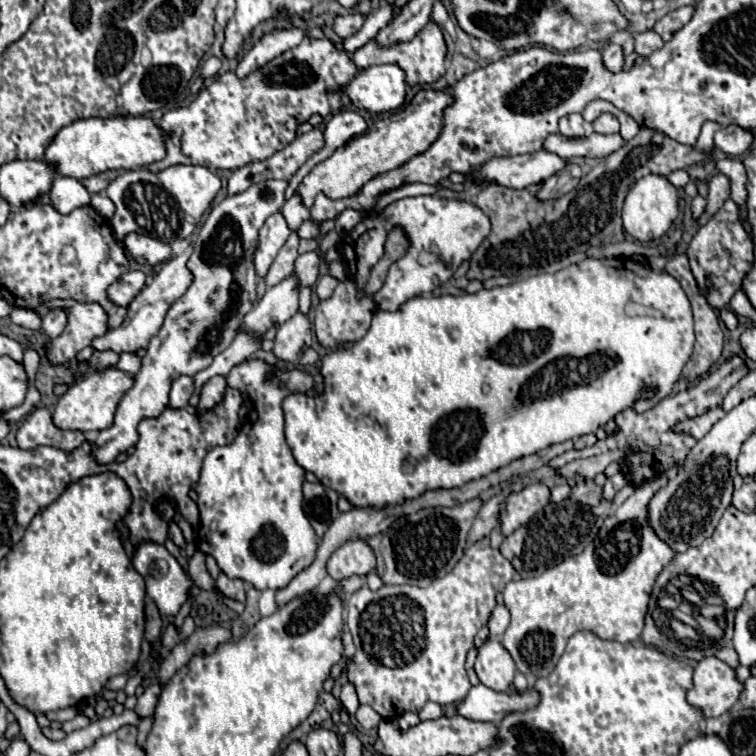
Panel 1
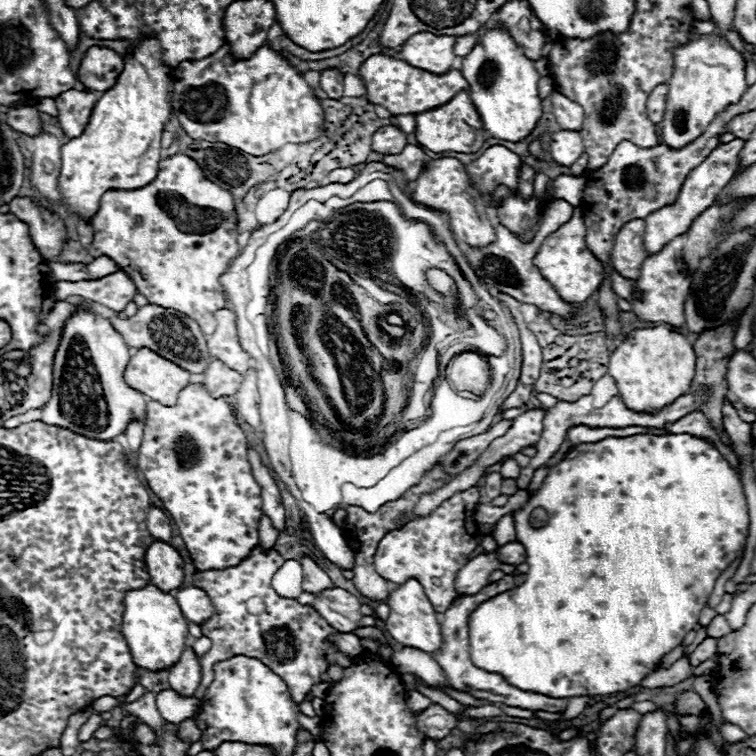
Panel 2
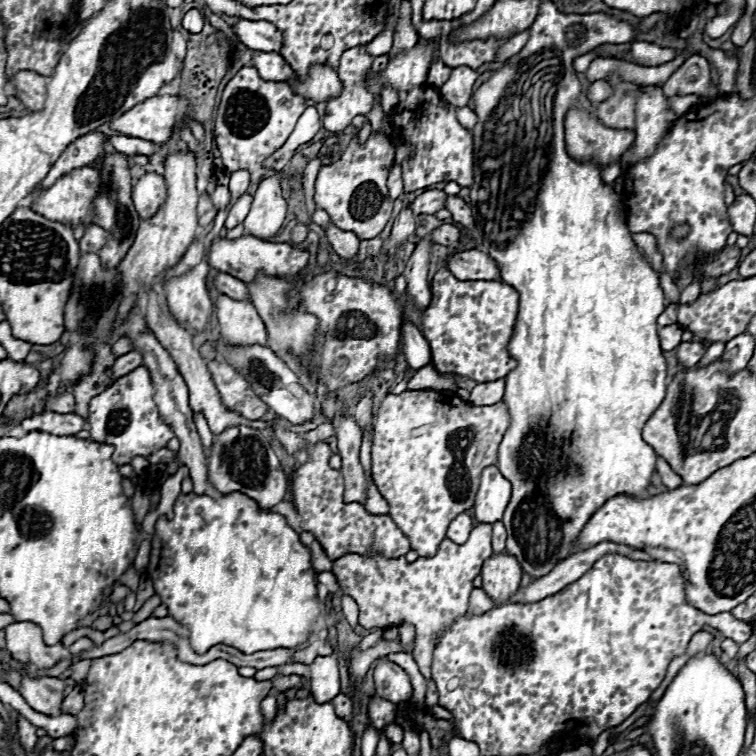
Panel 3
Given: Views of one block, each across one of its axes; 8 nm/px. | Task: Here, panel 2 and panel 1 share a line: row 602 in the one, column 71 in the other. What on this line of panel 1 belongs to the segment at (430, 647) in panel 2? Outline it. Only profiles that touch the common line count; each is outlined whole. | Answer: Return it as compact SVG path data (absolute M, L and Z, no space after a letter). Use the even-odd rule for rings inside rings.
M106 368L98 372L90 372L82 382L76 382L64 396L58 398L52 410L52 422L60 430L80 430L80 432L92 432L92 430L104 430L112 426L116 406L124 392L132 386L132 378L126 376L118 368Z

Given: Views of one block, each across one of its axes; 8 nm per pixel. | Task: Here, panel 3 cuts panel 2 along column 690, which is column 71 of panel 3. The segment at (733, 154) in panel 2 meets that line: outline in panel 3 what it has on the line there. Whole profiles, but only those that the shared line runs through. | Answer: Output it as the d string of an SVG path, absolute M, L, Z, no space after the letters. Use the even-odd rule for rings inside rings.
M90 166L84 168L76 168L64 176L60 176L60 180L56 180L50 188L34 188L30 192L30 208L42 216L46 216L48 220L56 220L56 222L64 222L64 224L72 224L76 226L78 222L84 222L84 226L88 224L96 224L94 214L92 214L92 200L98 194L98 172Z

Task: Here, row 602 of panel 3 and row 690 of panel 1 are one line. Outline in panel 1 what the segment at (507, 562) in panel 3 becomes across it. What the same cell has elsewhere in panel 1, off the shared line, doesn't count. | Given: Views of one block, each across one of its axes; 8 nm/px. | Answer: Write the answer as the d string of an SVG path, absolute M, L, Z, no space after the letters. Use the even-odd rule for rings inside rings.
M488 638L482 646L478 646L474 670L484 686L496 692L504 692L512 686L516 664L510 652L498 640Z

